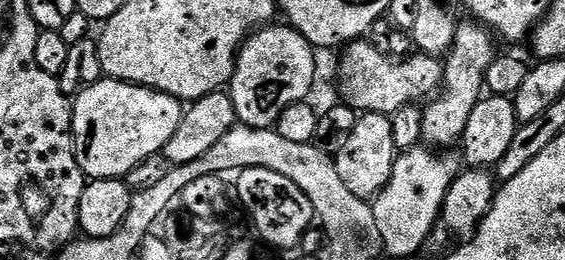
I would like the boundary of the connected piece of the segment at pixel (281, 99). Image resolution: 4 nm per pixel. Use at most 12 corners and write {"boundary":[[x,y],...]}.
{"boundary":[[295,28],[251,33],[230,95],[246,128],[305,103],[315,48]]}

